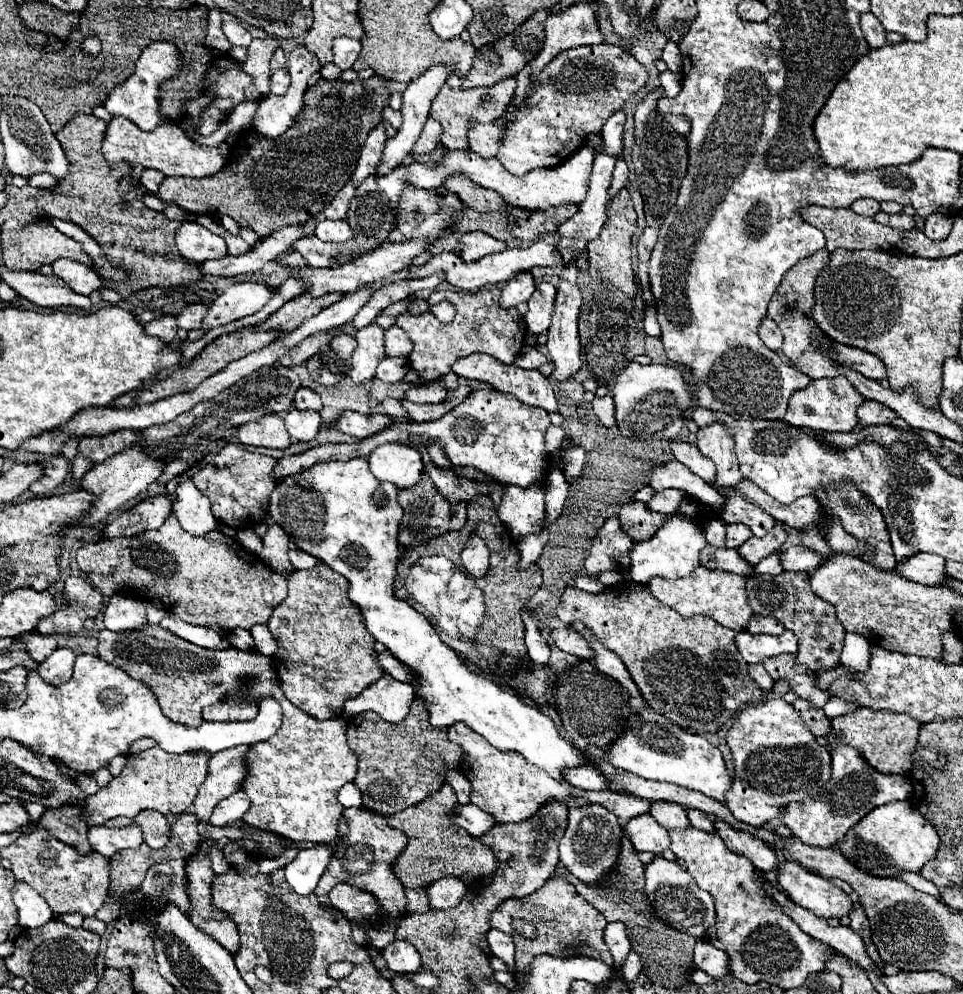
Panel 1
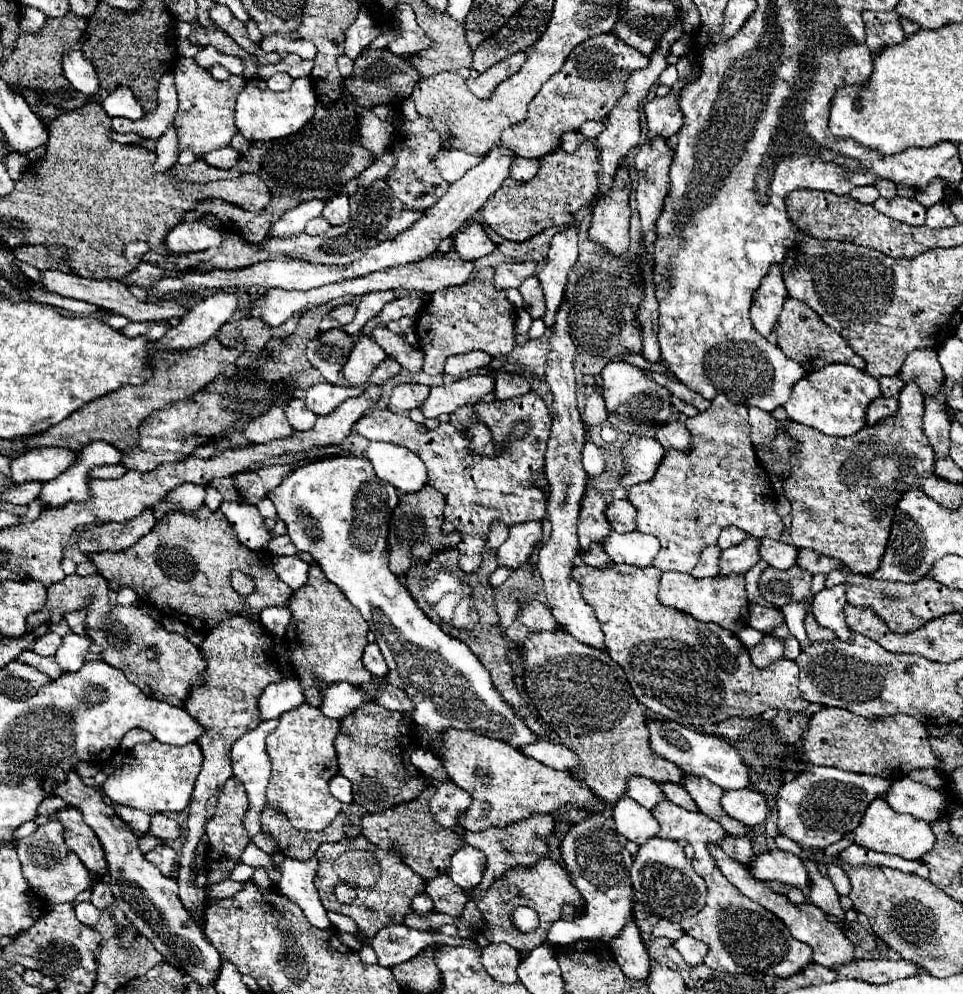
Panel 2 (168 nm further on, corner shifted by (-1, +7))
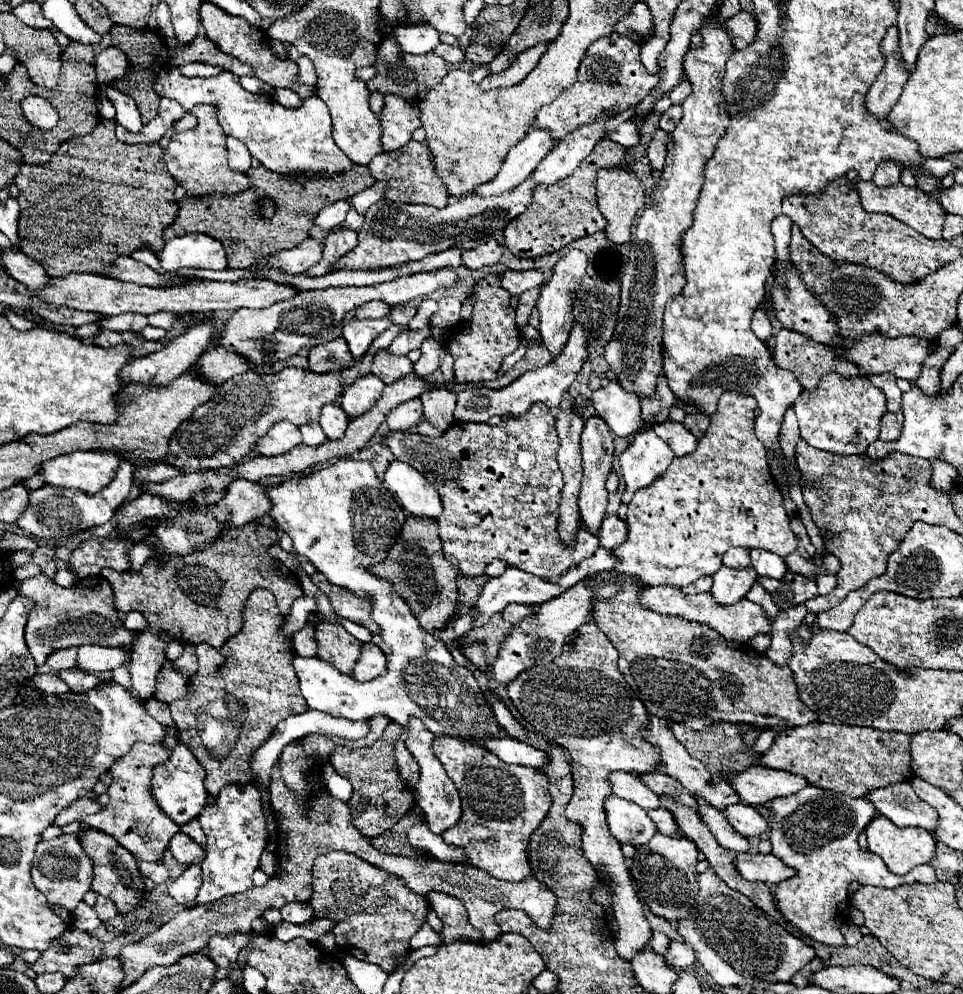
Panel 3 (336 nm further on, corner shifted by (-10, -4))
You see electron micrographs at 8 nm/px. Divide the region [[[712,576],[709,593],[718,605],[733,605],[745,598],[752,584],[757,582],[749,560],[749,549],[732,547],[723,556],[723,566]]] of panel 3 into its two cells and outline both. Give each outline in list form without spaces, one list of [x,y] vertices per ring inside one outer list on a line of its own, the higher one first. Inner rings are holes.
[[[732,547],[731,549],[728,549],[723,556],[723,566],[731,569],[744,569],[751,566],[749,549],[741,547]]]
[[[721,566],[712,576],[709,593],[718,605],[733,605],[745,598],[752,584],[757,582],[757,573],[751,566],[744,569],[731,569]]]

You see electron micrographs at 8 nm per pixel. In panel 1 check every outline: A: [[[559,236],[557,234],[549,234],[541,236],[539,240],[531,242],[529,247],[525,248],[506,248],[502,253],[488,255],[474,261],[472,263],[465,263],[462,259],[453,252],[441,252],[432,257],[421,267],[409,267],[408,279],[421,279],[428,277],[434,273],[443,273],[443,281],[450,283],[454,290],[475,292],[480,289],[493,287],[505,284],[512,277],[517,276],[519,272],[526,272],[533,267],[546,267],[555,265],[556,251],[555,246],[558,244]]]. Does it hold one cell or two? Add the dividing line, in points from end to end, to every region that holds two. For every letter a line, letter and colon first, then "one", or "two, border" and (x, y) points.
A: one

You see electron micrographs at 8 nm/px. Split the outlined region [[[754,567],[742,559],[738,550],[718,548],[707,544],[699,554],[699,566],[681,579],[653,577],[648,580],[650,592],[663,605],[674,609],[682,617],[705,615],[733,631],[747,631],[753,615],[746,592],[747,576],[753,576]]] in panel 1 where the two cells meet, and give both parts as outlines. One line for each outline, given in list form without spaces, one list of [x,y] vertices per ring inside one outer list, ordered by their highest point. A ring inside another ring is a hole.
[[[707,544],[699,554],[699,566],[715,571],[737,573],[743,576],[753,576],[754,567],[742,559],[738,550],[718,548]]]
[[[697,566],[693,573],[681,579],[653,577],[648,580],[650,592],[663,605],[674,609],[682,617],[705,615],[733,631],[747,631],[748,622],[753,615],[746,592],[747,576],[725,571],[715,571],[706,567]]]

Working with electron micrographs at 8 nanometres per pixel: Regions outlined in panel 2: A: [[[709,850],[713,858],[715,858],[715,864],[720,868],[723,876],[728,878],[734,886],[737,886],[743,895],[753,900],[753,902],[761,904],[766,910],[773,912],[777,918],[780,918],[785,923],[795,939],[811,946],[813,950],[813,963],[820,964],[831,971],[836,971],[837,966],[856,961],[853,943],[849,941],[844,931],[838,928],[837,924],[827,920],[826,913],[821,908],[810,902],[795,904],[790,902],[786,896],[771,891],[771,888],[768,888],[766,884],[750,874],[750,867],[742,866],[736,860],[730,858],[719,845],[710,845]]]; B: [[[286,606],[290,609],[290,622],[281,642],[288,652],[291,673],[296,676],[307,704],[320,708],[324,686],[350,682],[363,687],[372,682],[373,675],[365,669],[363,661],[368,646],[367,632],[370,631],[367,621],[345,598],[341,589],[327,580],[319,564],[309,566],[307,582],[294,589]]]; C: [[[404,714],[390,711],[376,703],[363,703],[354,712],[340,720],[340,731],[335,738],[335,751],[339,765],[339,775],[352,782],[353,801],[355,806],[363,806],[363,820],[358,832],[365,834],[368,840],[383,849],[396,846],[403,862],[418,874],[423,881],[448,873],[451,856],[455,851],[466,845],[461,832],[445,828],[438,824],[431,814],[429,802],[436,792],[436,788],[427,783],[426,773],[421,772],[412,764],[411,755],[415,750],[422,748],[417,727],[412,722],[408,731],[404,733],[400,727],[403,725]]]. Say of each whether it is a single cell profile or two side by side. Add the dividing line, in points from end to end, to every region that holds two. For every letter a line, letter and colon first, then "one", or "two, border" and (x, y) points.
A: one
B: one
C: two, border (430, 785), (413, 799), (402, 801), (382, 811), (363, 812)

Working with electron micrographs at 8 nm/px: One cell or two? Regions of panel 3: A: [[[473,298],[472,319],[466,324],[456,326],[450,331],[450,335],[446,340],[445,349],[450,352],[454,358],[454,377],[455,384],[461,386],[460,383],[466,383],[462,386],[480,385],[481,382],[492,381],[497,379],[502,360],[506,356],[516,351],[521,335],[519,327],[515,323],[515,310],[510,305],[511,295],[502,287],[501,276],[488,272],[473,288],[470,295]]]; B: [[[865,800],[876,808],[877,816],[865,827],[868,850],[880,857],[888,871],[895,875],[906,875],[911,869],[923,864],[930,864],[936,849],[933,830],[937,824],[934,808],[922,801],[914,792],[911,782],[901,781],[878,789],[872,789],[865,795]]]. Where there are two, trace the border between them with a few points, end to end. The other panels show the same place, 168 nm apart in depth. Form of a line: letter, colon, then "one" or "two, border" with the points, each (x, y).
A: one
B: two, border (877, 814), (887, 817), (898, 826), (919, 826), (932, 832)

